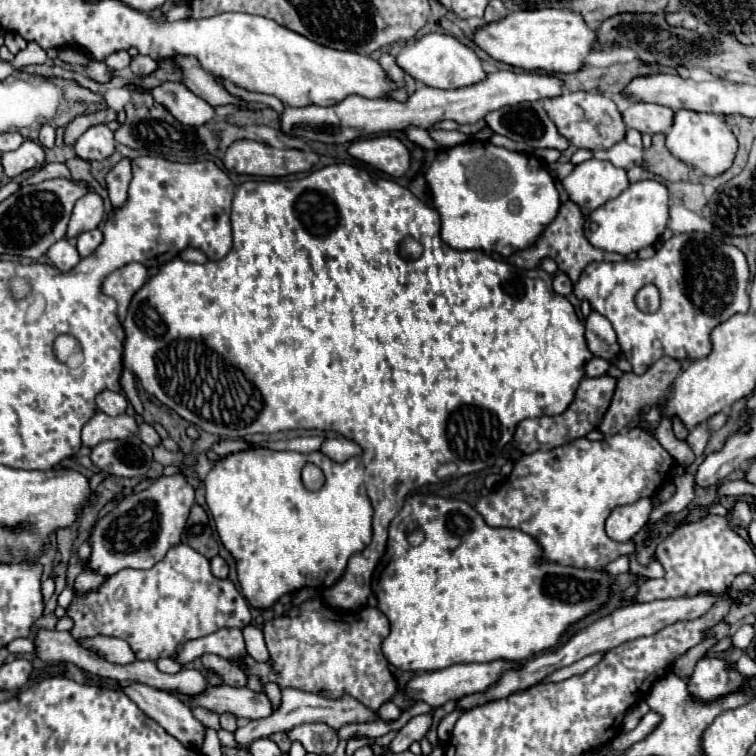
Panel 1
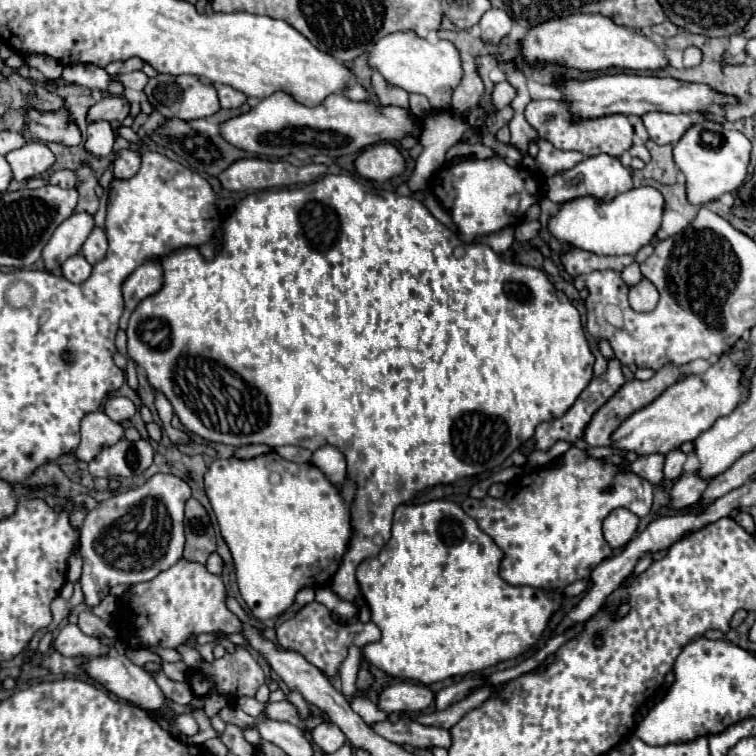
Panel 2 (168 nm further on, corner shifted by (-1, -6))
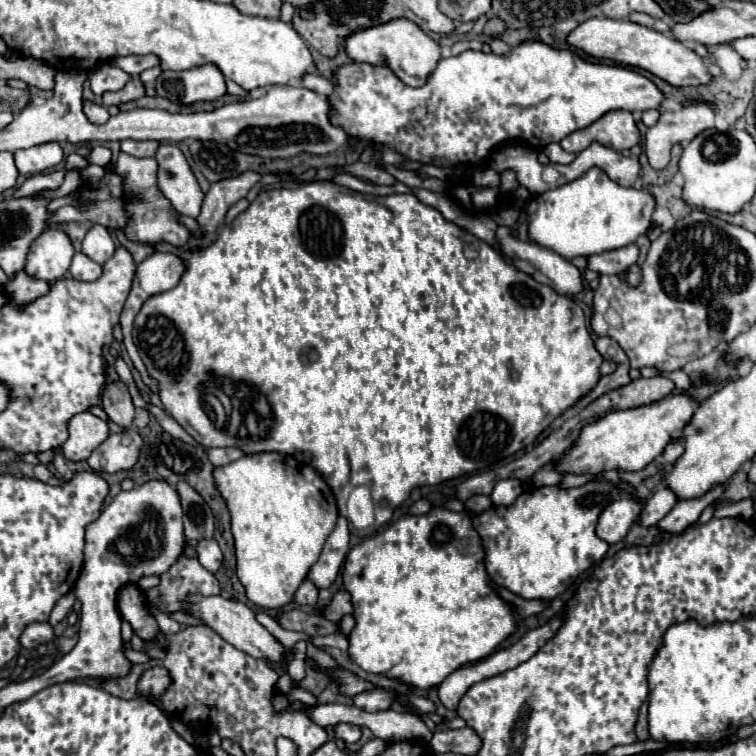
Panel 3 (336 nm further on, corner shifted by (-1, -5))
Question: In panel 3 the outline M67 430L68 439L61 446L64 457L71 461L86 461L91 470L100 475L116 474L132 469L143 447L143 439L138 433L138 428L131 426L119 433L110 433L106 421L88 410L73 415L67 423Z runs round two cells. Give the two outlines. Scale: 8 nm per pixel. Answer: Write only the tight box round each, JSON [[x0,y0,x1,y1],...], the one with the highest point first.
[[62,410,110,461],[86,426,142,475]]

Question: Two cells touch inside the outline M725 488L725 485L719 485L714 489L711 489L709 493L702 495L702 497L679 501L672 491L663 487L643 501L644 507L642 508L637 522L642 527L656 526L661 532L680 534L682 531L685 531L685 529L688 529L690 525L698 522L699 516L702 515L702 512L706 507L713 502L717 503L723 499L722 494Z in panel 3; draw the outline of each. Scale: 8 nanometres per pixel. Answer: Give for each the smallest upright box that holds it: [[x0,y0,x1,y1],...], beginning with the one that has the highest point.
[[656,485,725,534],[637,487,677,527]]

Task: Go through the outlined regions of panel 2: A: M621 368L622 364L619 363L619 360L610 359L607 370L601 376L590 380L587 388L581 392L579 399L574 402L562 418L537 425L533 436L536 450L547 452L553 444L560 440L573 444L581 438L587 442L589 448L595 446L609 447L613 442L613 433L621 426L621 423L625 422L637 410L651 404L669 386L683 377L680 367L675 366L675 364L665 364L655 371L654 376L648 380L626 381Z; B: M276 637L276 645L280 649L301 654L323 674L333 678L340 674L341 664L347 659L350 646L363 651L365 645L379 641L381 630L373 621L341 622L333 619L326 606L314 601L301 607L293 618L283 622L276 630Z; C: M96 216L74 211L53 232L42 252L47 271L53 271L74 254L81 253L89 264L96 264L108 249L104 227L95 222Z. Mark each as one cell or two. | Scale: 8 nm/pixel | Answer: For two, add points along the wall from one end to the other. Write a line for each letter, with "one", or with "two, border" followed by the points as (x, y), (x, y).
A: two, border (626, 381), (592, 416), (584, 428), (582, 438)
B: one
C: two, border (98, 225), (88, 234), (80, 247), (80, 252)

